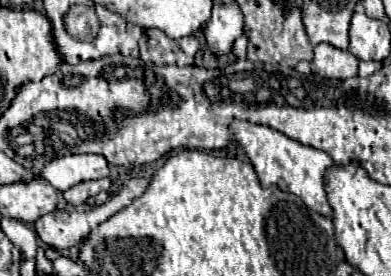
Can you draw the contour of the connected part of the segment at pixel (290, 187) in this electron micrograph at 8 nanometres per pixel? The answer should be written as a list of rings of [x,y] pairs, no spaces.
[[[235,120],[231,124],[231,132],[233,132],[235,142],[245,148],[245,154],[249,156],[263,188],[269,188],[275,184],[279,190],[299,196],[307,208],[319,212],[321,216],[333,218],[333,208],[329,206],[327,190],[325,190],[325,172],[331,166],[335,166],[335,162],[327,152],[311,148],[311,146],[303,146],[303,144],[287,138],[285,134],[281,134],[269,126],[261,126],[261,124]]]

